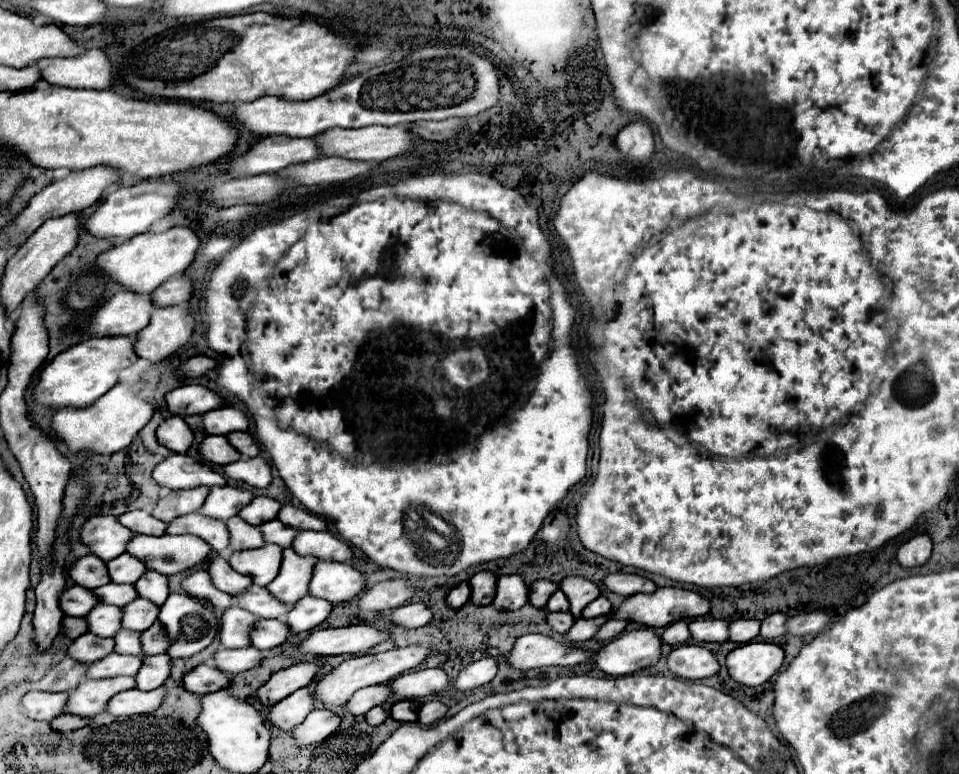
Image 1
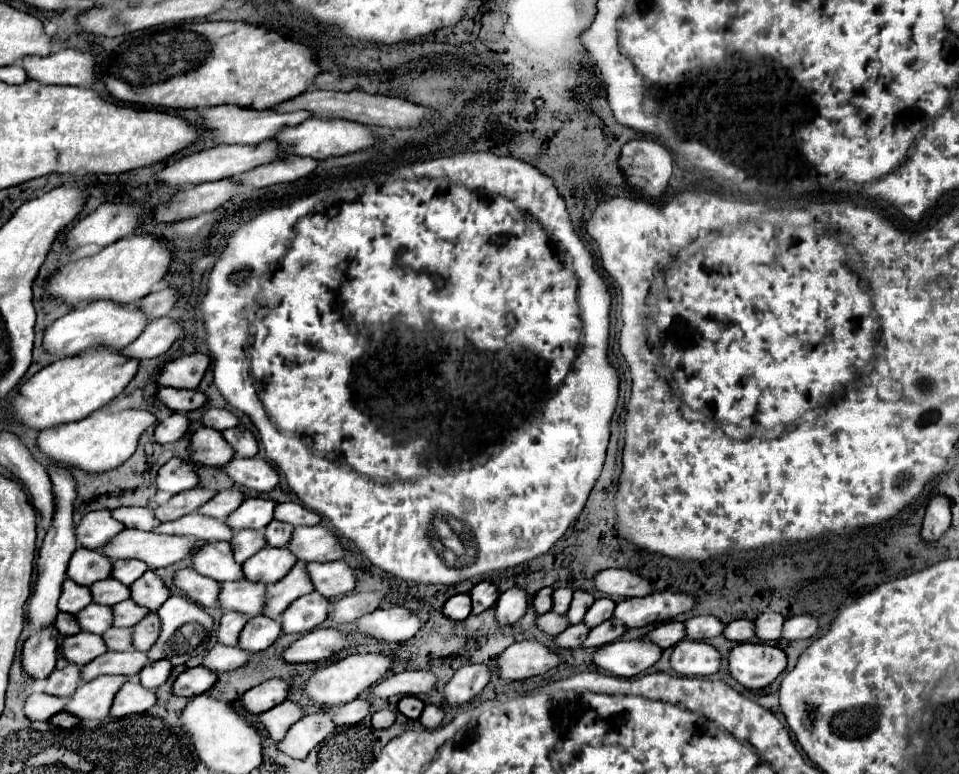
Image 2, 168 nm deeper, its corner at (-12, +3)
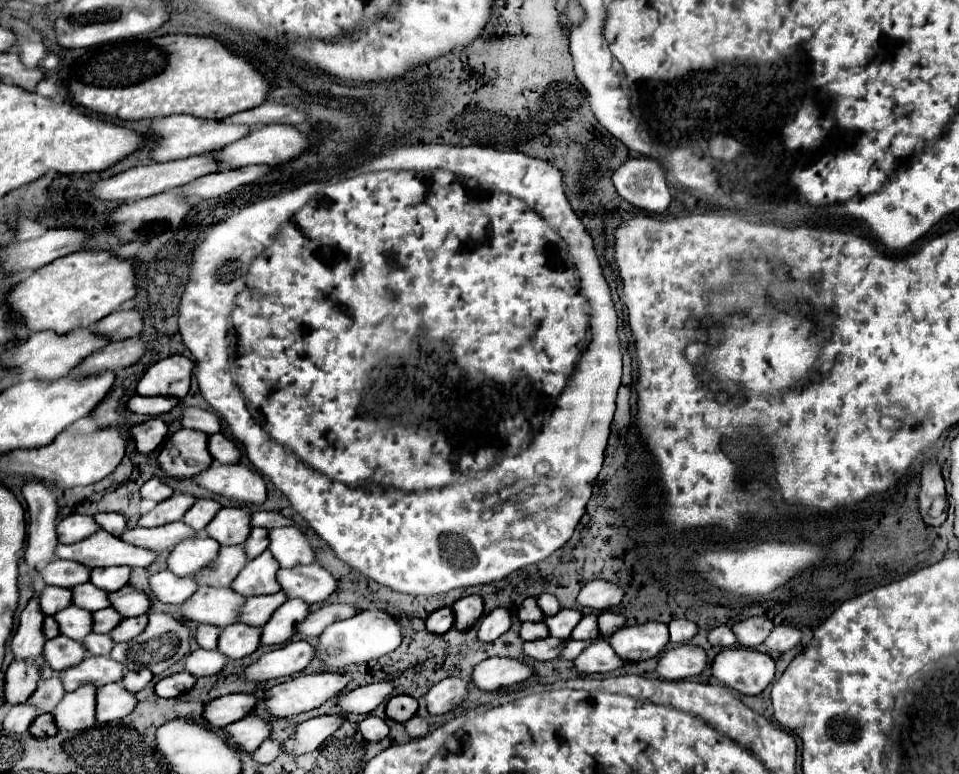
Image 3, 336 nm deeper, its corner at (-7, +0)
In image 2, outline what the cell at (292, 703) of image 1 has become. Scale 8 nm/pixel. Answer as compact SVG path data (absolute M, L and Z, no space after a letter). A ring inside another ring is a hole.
M286 700L286 702L270 708L268 712L262 712L260 722L268 730L270 738L280 742L280 738L284 738L284 734L290 730L290 726L296 724L296 720L302 716L304 716L304 706L300 702Z

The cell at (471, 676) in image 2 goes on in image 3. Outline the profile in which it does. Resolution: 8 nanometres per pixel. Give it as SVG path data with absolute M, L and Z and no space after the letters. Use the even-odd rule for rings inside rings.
M447 677L427 691L425 695L427 711L433 715L443 715L461 705L465 697L467 697L467 683L459 677Z

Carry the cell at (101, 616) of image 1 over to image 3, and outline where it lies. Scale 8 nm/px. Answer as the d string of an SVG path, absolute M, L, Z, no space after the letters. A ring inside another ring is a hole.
M69 605L67 609L55 613L55 621L59 625L59 631L75 641L81 641L91 633L91 613L75 605Z

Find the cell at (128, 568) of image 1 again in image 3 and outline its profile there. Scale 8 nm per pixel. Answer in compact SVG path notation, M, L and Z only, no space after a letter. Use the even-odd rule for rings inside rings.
M105 567L105 569L93 569L91 571L91 583L107 593L119 591L129 581L129 567Z

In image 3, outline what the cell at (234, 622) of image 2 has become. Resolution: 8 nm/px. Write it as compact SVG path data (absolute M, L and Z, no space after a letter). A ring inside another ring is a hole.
M199 625L195 629L195 643L203 649L215 649L217 647L217 639L219 639L221 629L213 627L213 625Z

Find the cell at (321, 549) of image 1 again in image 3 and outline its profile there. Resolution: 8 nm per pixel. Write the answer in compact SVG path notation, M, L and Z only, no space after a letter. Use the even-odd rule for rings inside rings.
M277 527L269 531L269 551L281 567L309 565L315 561L307 537L297 527Z

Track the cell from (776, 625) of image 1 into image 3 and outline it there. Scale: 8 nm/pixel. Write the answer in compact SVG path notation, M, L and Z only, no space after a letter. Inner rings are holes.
M751 617L751 619L745 619L737 625L731 627L735 637L737 637L737 643L741 647L757 647L759 643L763 643L767 639L767 635L771 633L773 629L773 623L763 619L763 617Z

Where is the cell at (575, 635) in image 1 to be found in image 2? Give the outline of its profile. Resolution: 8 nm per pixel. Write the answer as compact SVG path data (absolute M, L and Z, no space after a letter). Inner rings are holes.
M584 622L568 626L564 630L564 634L556 636L556 646L560 646L560 648L578 648L578 646L582 646L582 642L588 634L590 634L590 628L584 626Z

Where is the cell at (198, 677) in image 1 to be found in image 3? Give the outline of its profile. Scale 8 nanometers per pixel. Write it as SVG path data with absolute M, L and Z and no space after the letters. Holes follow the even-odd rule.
M173 673L155 683L155 693L159 697L179 697L187 693L195 685L195 677L191 673Z

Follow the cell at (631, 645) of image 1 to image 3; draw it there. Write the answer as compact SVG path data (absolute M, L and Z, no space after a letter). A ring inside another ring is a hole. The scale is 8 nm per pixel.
M603 639L595 641L593 645L589 645L575 661L573 661L573 669L579 673L609 673L613 669L619 669L623 665L623 661L619 661L617 653L611 649L611 645Z

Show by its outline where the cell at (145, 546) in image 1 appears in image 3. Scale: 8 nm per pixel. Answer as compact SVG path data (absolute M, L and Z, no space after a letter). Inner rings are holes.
M99 529L99 533L93 533L91 537L77 541L75 545L57 545L57 557L77 561L81 565L87 565L89 569L111 565L149 567L155 561L157 553L129 545Z

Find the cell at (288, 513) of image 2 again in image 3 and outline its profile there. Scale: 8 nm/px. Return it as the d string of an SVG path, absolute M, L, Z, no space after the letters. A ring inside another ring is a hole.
M255 511L251 515L251 527L263 527L263 529L275 529L275 527L285 527L291 525L291 521L287 517L283 517L281 513L271 513L271 511Z

